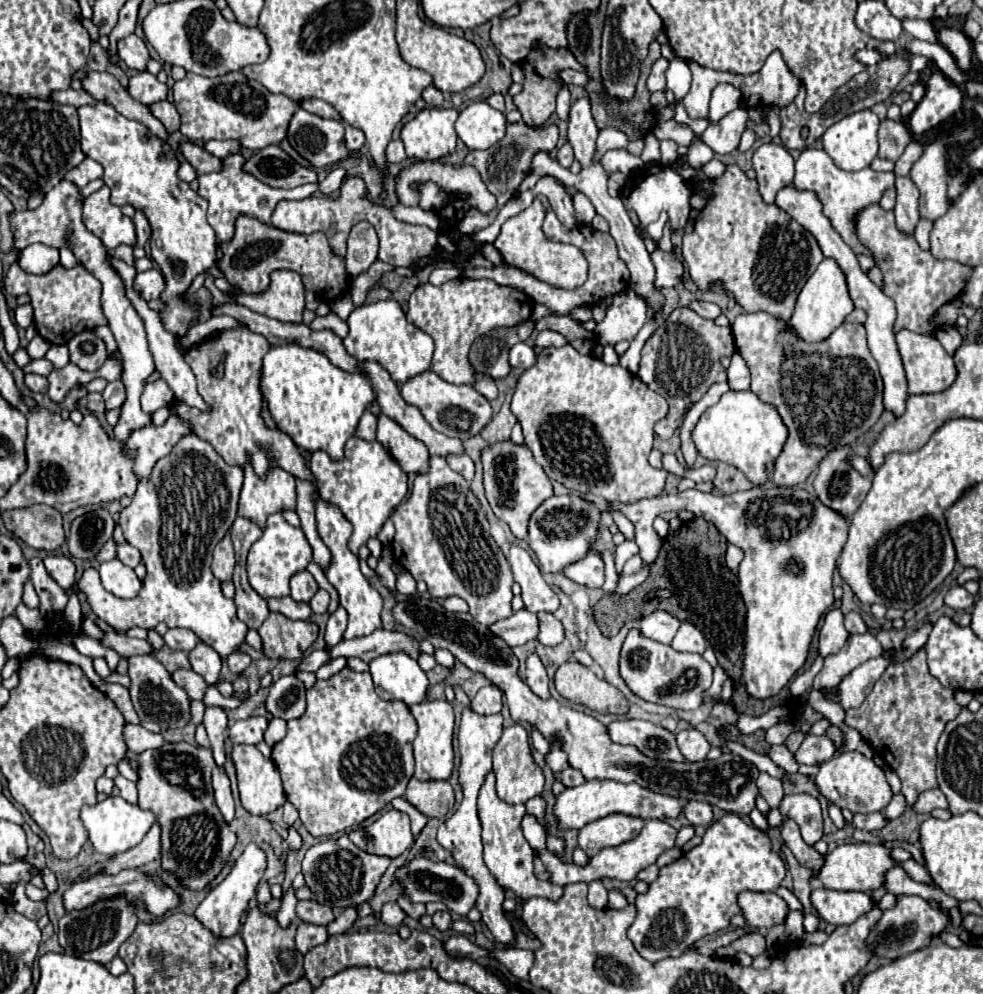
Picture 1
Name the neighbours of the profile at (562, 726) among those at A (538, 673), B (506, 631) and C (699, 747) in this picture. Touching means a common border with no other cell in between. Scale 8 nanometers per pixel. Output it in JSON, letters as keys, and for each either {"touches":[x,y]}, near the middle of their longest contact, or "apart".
{"A":{"touches":[534,692]},"B":{"touches":[500,637]},"C":{"touches":[695,761]}}

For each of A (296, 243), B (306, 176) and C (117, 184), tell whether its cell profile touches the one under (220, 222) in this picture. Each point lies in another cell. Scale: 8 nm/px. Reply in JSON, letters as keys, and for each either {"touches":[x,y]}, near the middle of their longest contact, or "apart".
{"A":{"touches":[234,231]},"B":{"touches":[271,185]},"C":{"touches":[209,223]}}

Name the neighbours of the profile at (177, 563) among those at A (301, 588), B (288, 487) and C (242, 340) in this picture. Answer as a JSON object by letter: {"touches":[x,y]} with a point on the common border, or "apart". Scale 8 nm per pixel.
{"A":"apart","B":{"touches":[240,490]},"C":{"touches":[217,451]}}

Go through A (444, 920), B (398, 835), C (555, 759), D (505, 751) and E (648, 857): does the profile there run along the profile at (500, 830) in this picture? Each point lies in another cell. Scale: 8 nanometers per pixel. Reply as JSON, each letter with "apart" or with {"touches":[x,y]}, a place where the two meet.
{"A":"apart","B":"apart","C":"apart","D":{"touches":[498,794]},"E":{"touches":[524,835]}}

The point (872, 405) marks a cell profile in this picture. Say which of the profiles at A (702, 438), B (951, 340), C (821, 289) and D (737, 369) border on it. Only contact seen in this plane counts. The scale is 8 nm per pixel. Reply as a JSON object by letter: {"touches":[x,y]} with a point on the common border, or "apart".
{"A":{"touches":[778,415]},"B":"apart","C":{"touches":[813,341]},"D":{"touches":[746,365]}}

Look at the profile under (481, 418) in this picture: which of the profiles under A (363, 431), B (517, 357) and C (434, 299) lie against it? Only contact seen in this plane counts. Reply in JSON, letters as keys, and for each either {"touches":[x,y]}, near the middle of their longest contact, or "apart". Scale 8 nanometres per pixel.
{"A":"apart","B":"apart","C":{"touches":[448,381]}}

